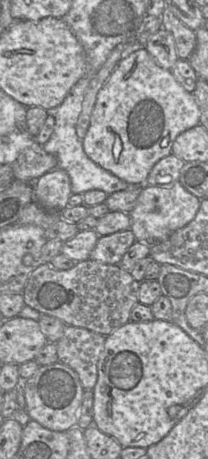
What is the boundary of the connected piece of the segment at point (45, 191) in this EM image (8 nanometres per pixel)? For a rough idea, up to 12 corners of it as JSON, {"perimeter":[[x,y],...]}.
{"perimeter":[[55,168],[33,183],[34,200],[61,212],[72,195],[69,174]]}

